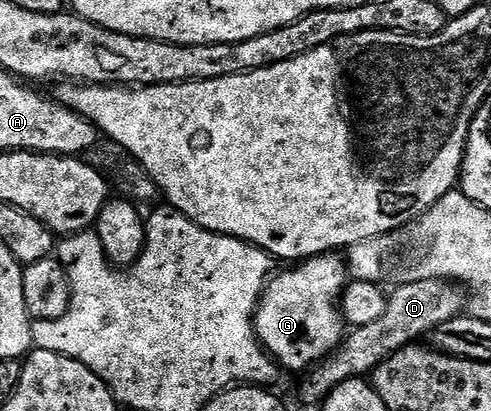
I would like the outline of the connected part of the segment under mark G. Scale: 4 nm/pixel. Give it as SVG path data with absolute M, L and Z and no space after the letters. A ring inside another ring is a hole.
M340 255L310 256L308 260L298 263L296 266L286 267L289 268L286 272L279 273L280 271L278 271L265 285L261 301L257 303L253 327L261 347L284 371L286 368L289 372L302 371L301 373L304 373L310 366L324 360L343 339L343 331L341 332L343 317L338 304L347 283L347 264L342 257L340 260L337 256Z

